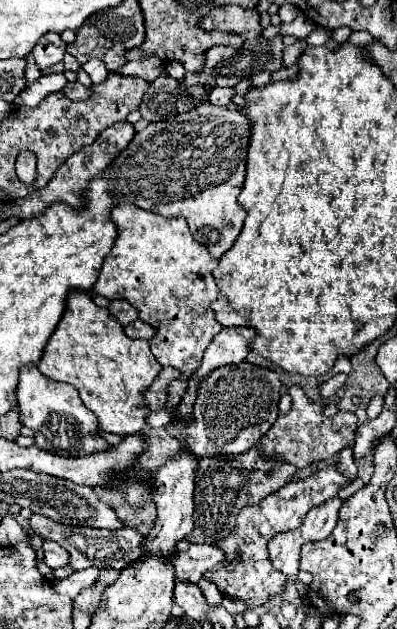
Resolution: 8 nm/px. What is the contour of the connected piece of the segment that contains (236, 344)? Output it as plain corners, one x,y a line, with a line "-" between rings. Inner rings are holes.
237,326
237,328
223,328
215,338
213,344
207,348
201,366
197,368
197,372
193,374
193,378
189,380
189,388
187,394
181,400
181,418
191,418
191,408
197,396
197,388
199,382
211,374
217,366
223,364
239,364
241,360
247,358
247,354
251,352
251,342
255,338
255,330
247,328
247,326

